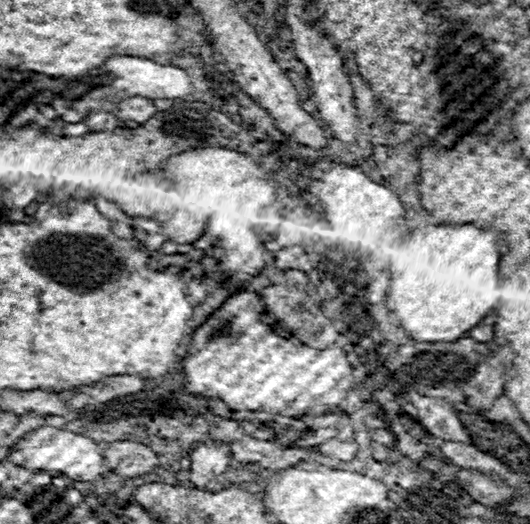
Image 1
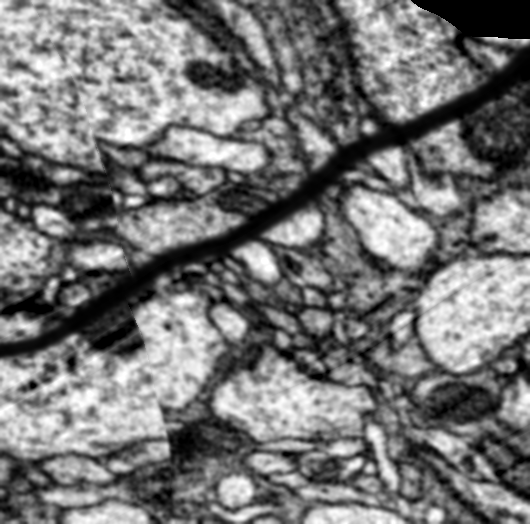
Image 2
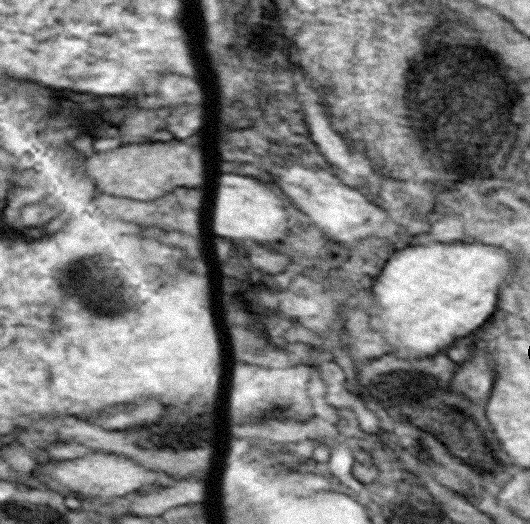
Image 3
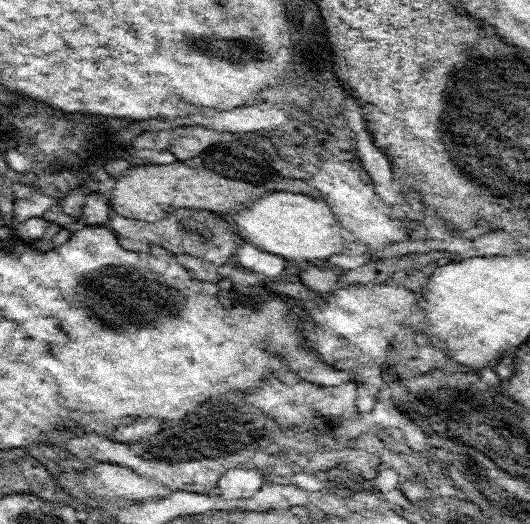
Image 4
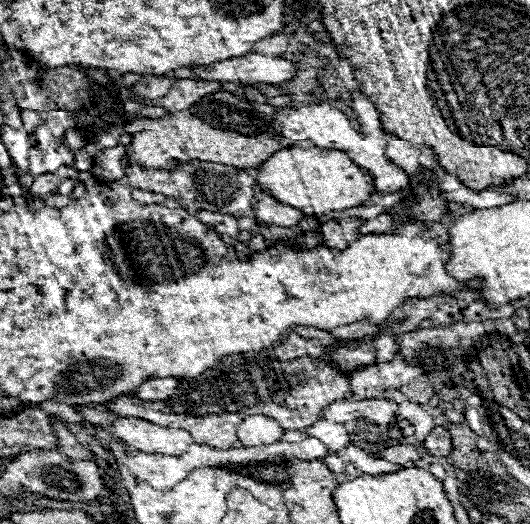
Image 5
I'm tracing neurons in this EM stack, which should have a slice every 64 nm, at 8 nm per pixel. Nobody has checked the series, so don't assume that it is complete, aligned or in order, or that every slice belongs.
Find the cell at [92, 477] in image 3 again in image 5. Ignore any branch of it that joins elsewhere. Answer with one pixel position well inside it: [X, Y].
[130, 431]

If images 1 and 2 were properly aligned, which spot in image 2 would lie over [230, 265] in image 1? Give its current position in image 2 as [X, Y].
[253, 295]

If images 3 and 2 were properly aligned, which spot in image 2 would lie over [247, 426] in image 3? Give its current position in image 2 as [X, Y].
[306, 440]

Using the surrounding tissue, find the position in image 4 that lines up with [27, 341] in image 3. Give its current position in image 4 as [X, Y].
[35, 354]

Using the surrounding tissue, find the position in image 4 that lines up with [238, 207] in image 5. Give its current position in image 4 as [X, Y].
[223, 253]

